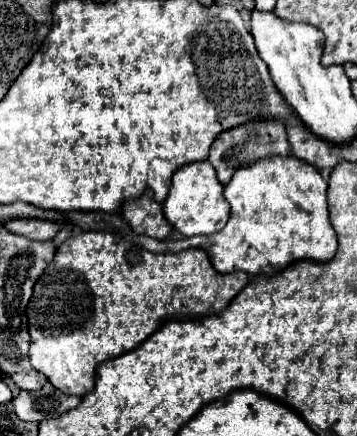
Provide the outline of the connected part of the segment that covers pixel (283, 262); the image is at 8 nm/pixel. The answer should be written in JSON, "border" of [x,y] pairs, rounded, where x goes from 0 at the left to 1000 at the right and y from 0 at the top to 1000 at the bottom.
{"border":[[[751,358],[717,367],[711,376],[678,381],[655,394],[650,413],[627,427],[627,454],[644,468],[644,505],[639,514],[588,541],[543,541],[521,546],[527,569],[571,569],[588,587],[599,615],[622,628],[644,628],[661,619],[695,628],[768,628],[784,624],[796,610],[818,606],[824,596],[891,596],[913,601],[941,583],[947,541],[930,523],[919,463],[913,463],[913,413],[902,408],[896,390],[829,358]]]}

